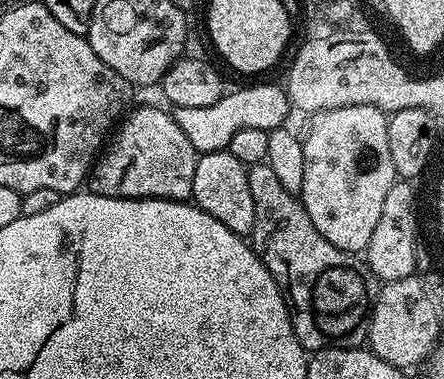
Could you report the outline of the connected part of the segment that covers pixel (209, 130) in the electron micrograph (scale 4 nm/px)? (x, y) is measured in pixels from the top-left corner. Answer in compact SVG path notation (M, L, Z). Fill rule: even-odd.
M246 85L243 89L223 92L221 99L212 103L212 107L177 107L173 110L176 123L180 123L180 131L188 135L188 143L200 155L215 153L229 146L232 135L244 127L260 127L264 130L278 128L292 113L289 97L285 88L278 85Z

